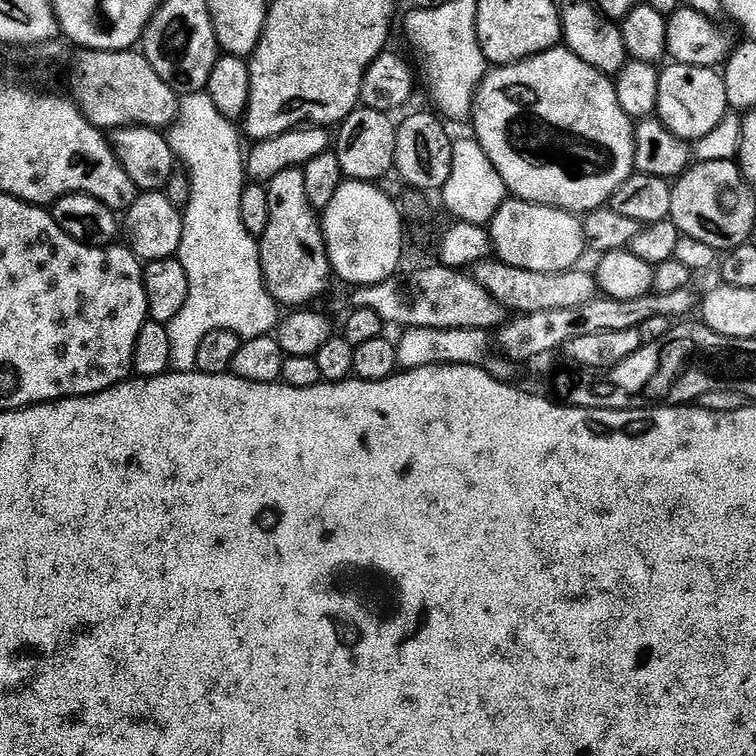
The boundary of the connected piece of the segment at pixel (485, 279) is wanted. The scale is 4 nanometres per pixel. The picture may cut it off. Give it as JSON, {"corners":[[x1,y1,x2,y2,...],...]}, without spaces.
{"corners":[[489,258,476,265,474,278,506,310,514,314,531,314,546,310,570,310,574,306,586,306,586,302,593,300,593,293,588,292,588,283,591,285,594,280,593,273,580,271,579,267,566,272,522,270,518,266,504,264,498,258]]}

